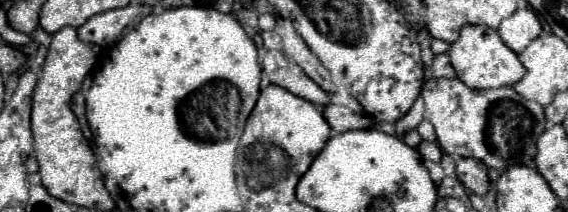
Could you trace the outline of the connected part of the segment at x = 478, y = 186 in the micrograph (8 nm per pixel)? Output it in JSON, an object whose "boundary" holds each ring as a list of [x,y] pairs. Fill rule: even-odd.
{"boundary":[[[461,157],[455,165],[455,177],[467,191],[483,195],[487,191],[487,165],[475,157]]]}

